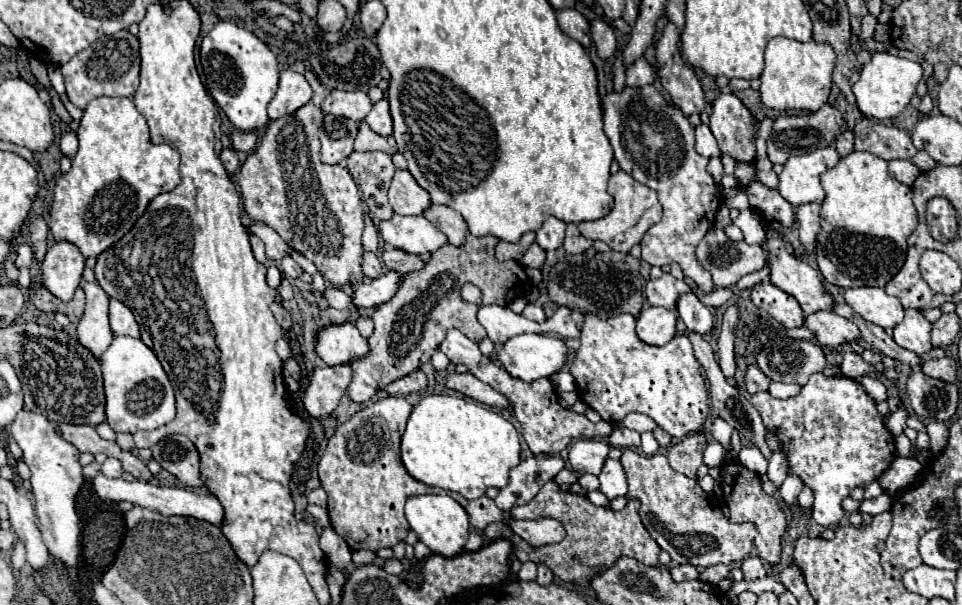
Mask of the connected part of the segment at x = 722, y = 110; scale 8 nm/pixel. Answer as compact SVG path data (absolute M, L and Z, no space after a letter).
M722 92L710 114L710 130L722 150L738 162L756 162L756 120L736 94Z

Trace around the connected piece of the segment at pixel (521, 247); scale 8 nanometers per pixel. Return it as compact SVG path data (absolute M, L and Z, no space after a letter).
M526 232L522 236L522 240L516 242L516 244L498 242L498 246L496 246L496 258L500 262L504 262L504 260L520 260L524 256L524 252L530 248L530 244L534 242L534 238L536 238L534 232Z

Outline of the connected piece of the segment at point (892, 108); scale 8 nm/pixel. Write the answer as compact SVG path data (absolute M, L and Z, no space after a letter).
M876 52L868 64L864 64L860 80L852 86L852 92L858 100L858 108L868 118L884 120L898 116L916 94L916 86L922 80L922 66L918 62L892 56L888 52Z

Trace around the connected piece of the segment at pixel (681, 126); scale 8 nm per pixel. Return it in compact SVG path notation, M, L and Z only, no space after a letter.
M654 86L612 92L602 100L602 108L604 132L610 138L620 168L638 182L654 188L664 208L662 220L654 224L640 242L642 260L650 266L666 266L674 260L680 264L684 276L692 278L702 292L712 292L712 276L696 262L688 262L688 252L694 252L708 228L714 226L714 216L720 206L718 184L706 172L708 158L694 150L694 128L676 106L666 104Z

